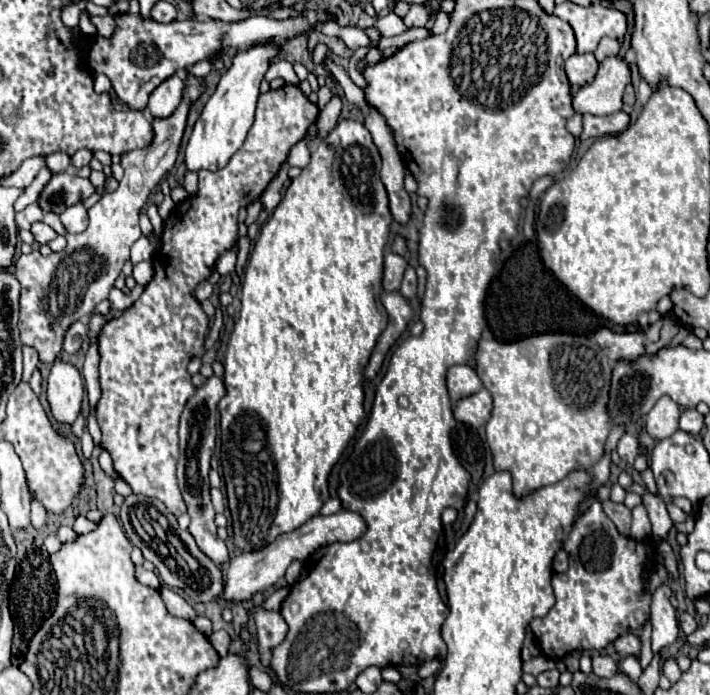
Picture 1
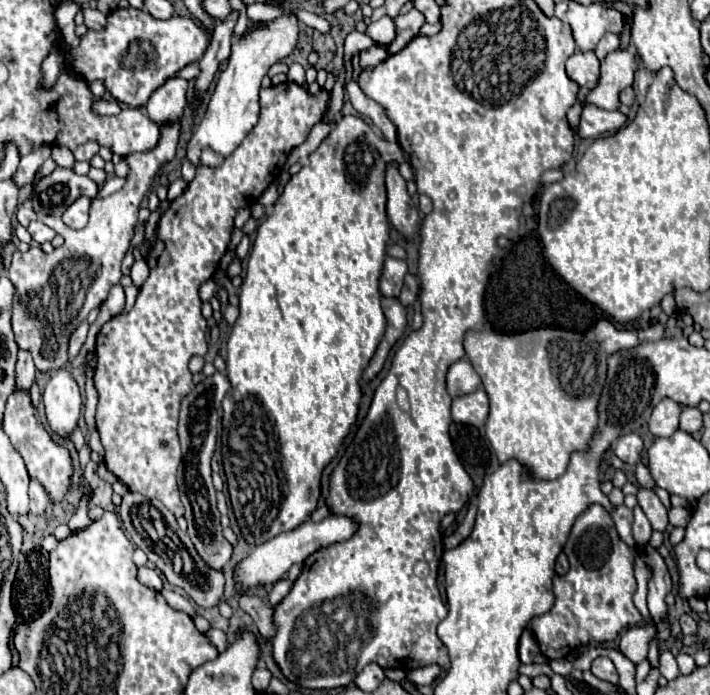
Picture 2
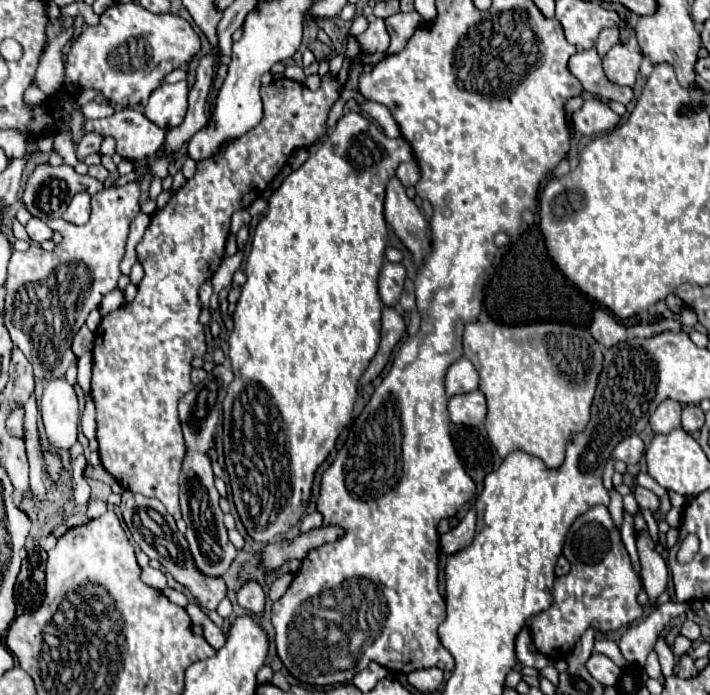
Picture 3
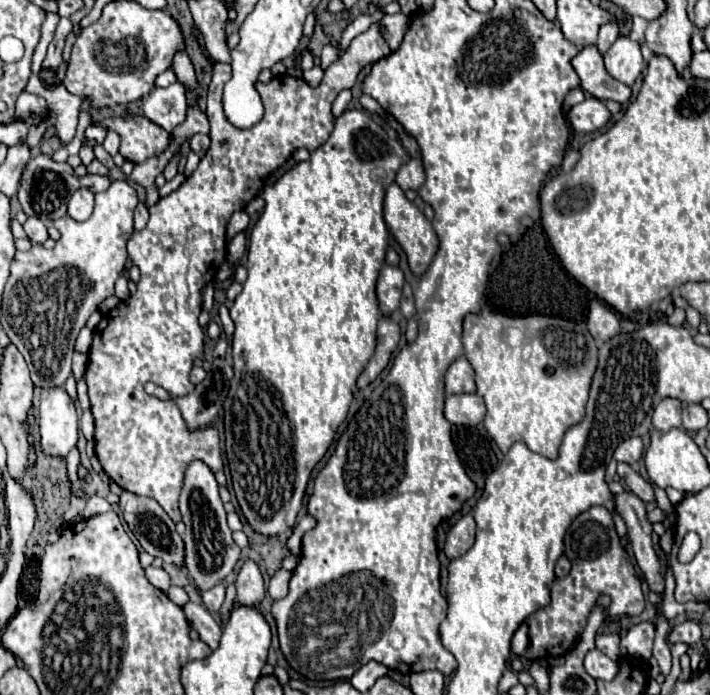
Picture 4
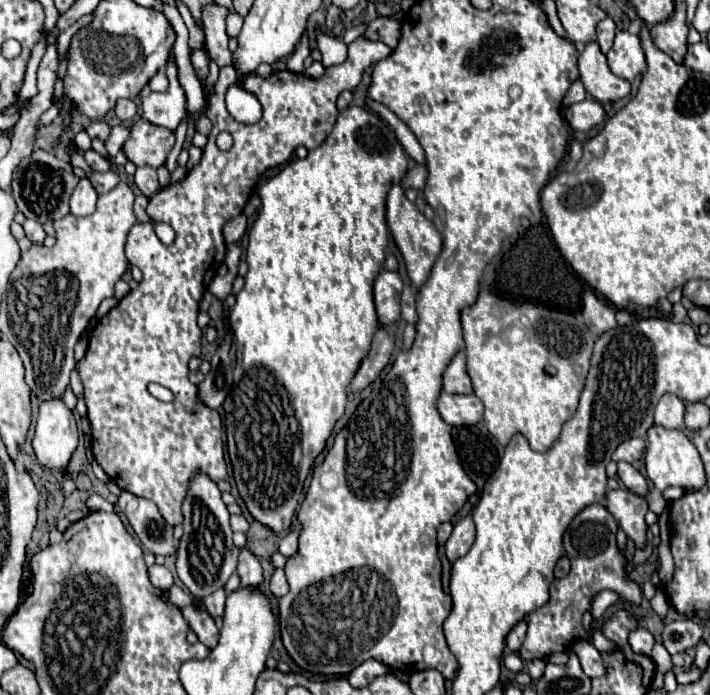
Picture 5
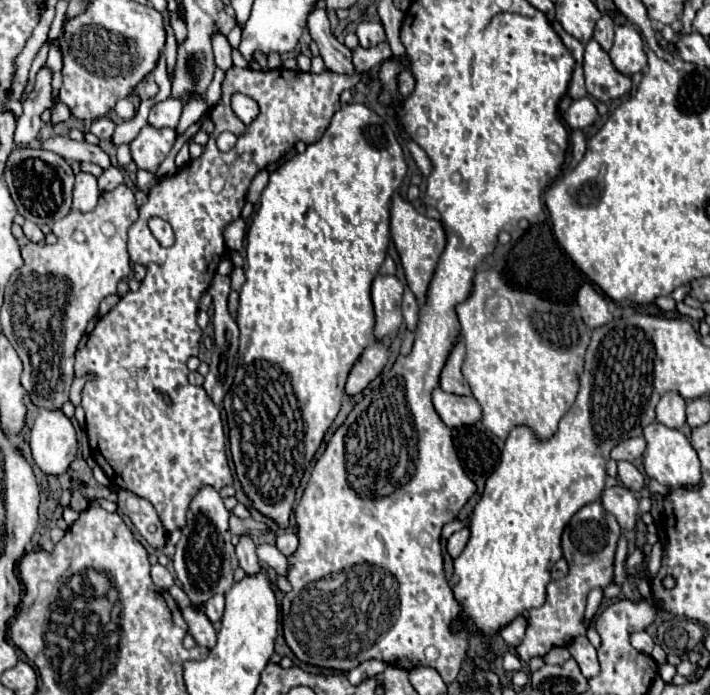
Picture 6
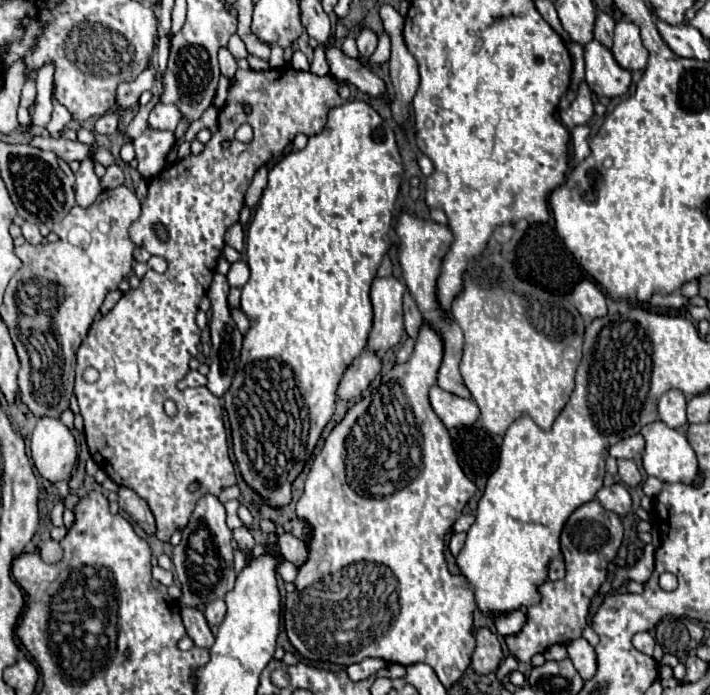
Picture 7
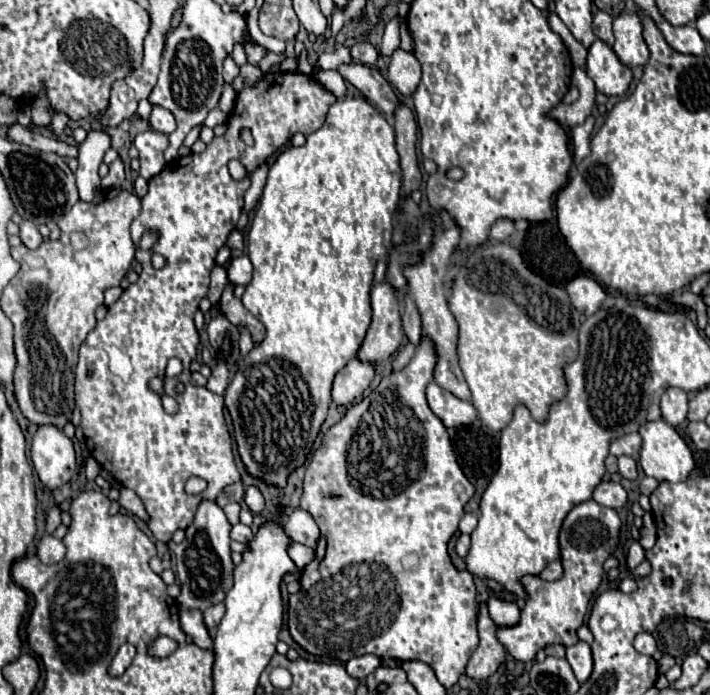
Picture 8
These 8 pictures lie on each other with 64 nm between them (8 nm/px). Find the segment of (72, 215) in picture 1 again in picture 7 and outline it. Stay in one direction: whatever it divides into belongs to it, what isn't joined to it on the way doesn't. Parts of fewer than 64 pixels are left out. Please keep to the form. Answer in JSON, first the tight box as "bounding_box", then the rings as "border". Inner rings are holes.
{"bounding_box":[76,152,102,206],"border":[[[92,152],[86,160],[80,162],[80,170],[76,172],[76,204],[78,206],[90,206],[94,204],[96,196],[102,192],[100,178],[94,172],[96,160],[92,158]]]}

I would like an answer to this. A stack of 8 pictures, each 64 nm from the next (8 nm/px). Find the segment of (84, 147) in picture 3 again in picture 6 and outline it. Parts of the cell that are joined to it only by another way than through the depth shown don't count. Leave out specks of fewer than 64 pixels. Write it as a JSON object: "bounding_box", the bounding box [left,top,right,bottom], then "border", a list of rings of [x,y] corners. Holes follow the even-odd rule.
{"bounding_box":[90,116,116,138],"border":[[[104,116],[104,118],[94,120],[94,124],[90,126],[90,132],[96,134],[98,138],[110,138],[114,134],[114,128],[116,128],[116,124],[108,116]]]}

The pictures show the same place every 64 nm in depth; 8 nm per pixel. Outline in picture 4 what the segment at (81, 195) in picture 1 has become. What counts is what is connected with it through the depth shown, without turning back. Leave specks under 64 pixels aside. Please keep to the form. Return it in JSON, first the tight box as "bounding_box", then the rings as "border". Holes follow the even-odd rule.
{"bounding_box":[18,154,112,222],"border":[[[38,154],[36,158],[30,158],[26,168],[22,170],[20,188],[18,188],[18,202],[20,202],[22,210],[26,212],[26,216],[34,216],[44,222],[58,220],[66,214],[66,206],[68,206],[68,200],[74,194],[74,190],[78,190],[80,186],[86,186],[92,192],[104,192],[106,188],[110,188],[110,184],[112,184],[110,176],[86,174],[84,178],[78,178],[78,176],[74,176],[74,170],[68,162],[56,162],[46,154]]]}

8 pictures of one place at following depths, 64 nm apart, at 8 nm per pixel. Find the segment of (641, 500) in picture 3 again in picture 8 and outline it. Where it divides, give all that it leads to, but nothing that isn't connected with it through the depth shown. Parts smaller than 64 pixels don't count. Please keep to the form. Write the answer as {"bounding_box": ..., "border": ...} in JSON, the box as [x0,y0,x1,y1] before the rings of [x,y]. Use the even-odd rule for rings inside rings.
{"bounding_box":[618,456,638,480],"border":[[[620,456],[618,458],[618,468],[620,468],[620,474],[628,480],[634,480],[638,476],[638,470],[636,470],[636,462],[634,458],[630,456]]]}

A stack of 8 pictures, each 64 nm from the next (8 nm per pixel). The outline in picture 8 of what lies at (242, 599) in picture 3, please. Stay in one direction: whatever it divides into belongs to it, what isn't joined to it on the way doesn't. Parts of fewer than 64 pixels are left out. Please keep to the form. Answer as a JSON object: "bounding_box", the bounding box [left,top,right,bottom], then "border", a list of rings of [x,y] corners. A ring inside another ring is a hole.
{"bounding_box":[230,524,254,542],"border":[[[234,524],[232,526],[232,534],[230,534],[234,540],[238,540],[238,542],[246,542],[246,540],[250,540],[254,534],[252,534],[252,530],[246,526],[246,524]]]}

